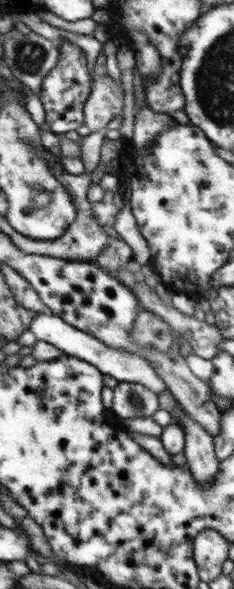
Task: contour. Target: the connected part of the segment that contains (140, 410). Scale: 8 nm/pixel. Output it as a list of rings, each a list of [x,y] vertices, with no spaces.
[[[119,382],[113,388],[110,409],[120,419],[152,417],[158,410],[158,397],[153,390],[140,383]]]

